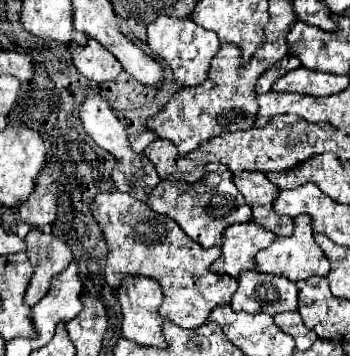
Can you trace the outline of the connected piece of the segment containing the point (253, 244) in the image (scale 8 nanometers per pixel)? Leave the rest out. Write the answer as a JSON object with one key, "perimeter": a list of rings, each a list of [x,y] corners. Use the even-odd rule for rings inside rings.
{"perimeter":[[[255,222],[231,224],[225,228],[225,242],[221,246],[223,254],[211,264],[211,270],[237,278],[239,272],[255,268],[255,254],[267,248],[275,238],[277,236],[273,236],[273,232],[261,228]]]}

